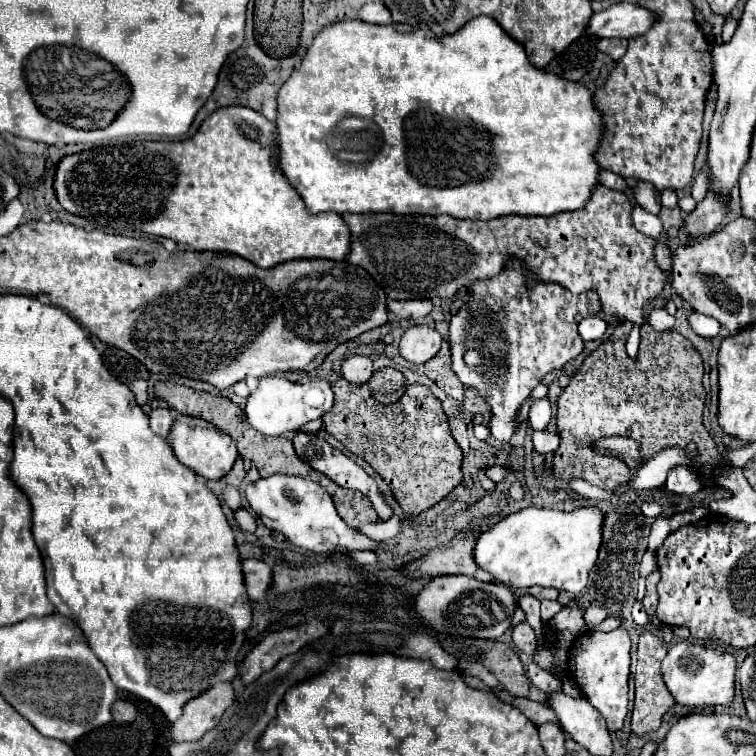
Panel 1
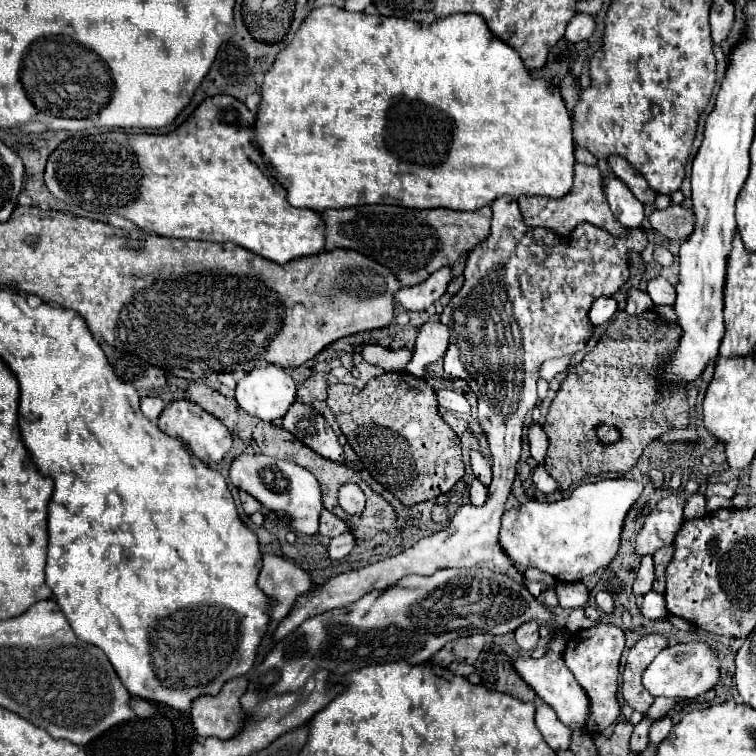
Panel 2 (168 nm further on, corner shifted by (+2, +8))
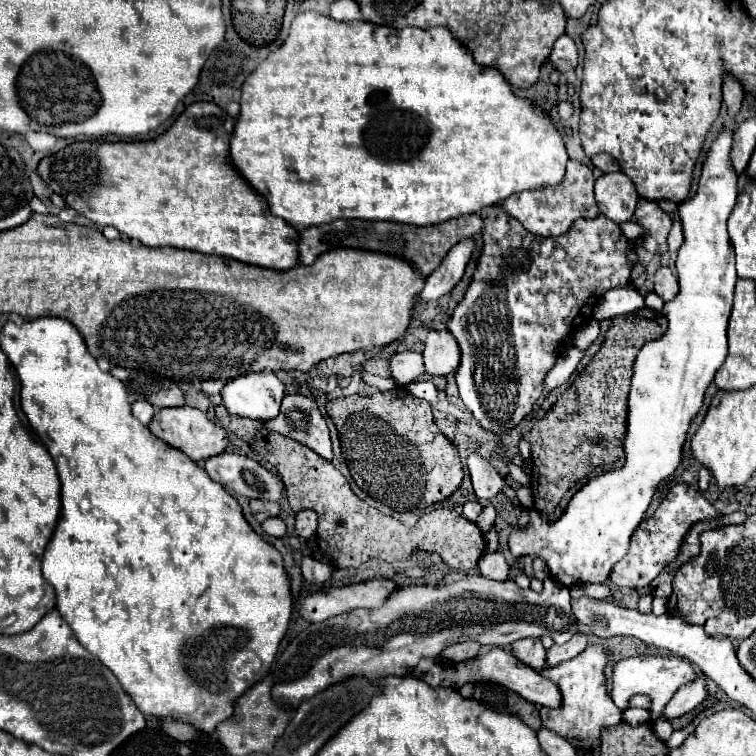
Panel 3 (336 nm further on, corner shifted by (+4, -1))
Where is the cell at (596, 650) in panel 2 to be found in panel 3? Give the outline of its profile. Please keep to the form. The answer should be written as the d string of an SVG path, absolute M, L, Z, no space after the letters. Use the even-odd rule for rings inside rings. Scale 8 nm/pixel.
M588 645L580 655L574 659L560 663L556 667L544 667L540 671L546 679L556 683L562 695L562 705L558 709L540 707L540 717L544 727L558 733L566 741L570 741L576 749L596 749L600 743L600 731L610 725L618 725L622 721L620 709L612 703L612 697L606 689L606 677L604 667L608 663L610 653L600 645Z

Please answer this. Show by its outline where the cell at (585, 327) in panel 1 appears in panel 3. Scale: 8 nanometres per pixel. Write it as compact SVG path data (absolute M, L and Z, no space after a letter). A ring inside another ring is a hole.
M632 281L612 291L606 291L594 307L594 319L604 321L622 313L632 313L644 307L644 297Z

